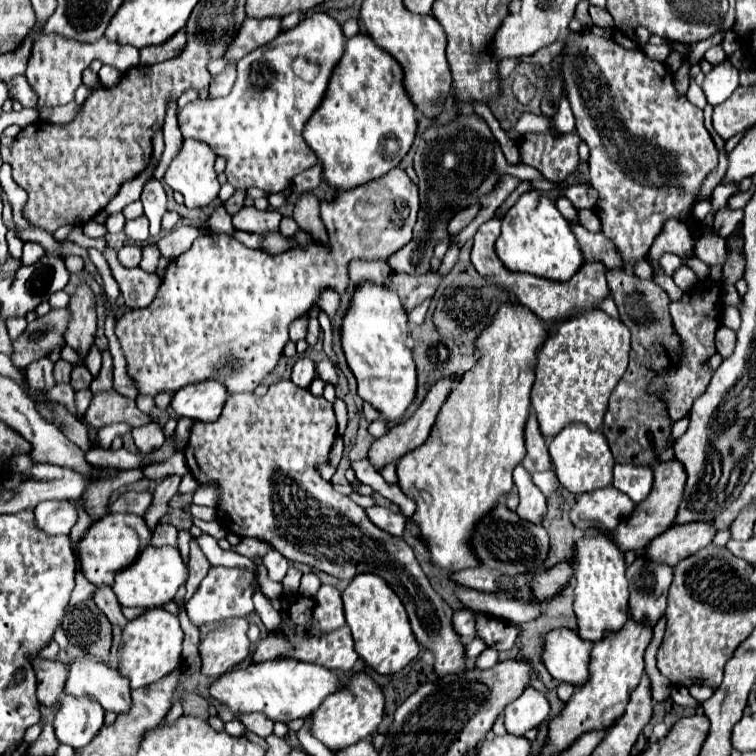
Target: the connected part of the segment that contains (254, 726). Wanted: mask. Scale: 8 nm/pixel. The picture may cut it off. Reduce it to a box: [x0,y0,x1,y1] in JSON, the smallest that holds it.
[237,713,273,737]

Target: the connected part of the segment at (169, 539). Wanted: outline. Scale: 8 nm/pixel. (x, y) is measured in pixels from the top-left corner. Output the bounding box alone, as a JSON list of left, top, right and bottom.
[151,523,177,547]

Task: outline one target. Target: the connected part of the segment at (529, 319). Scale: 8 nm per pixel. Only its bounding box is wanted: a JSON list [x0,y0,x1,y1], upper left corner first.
[399,303,547,571]

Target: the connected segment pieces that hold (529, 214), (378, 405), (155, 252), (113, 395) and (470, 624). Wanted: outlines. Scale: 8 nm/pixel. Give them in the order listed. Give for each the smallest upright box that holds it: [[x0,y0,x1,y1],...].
[[497,191,585,281],[341,281,417,421],[139,245,159,273],[85,389,155,429],[453,609,475,637]]

